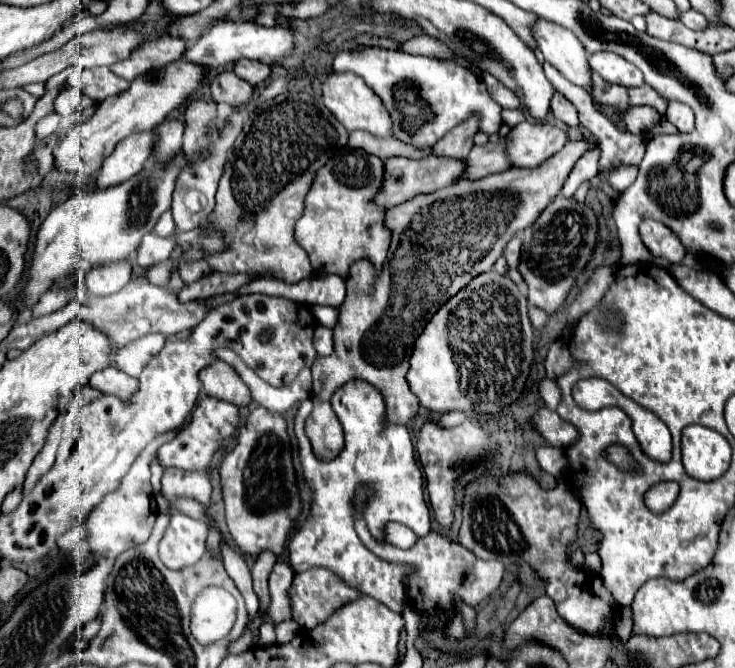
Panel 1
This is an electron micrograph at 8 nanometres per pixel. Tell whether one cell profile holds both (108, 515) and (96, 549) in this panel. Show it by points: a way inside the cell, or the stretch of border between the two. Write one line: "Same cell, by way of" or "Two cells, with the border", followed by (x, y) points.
Same cell, by way of (112, 530)

